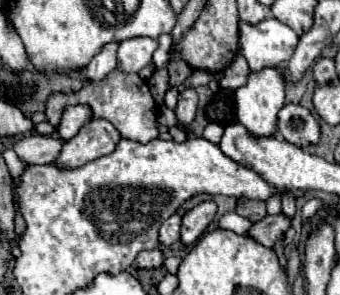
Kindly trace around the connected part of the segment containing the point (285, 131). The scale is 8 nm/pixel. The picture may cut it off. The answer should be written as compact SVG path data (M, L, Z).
M284 105L284 109L278 113L280 123L278 123L278 133L288 141L298 147L308 145L308 143L318 143L320 129L314 119L314 115L302 107L302 105Z

